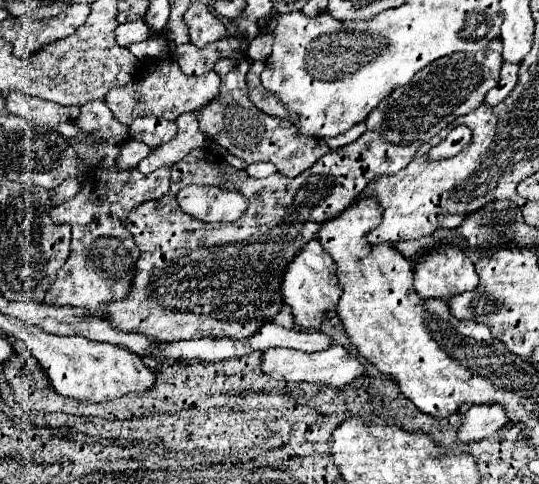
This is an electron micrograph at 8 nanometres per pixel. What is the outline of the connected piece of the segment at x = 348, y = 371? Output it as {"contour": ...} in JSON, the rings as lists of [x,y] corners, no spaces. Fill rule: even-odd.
{"contour":[[[330,346],[328,350],[320,352],[320,354],[304,354],[298,350],[288,350],[288,348],[272,348],[266,350],[262,356],[262,370],[280,380],[290,380],[290,382],[316,382],[322,386],[330,386],[332,390],[344,390],[344,386],[348,386],[354,378],[364,376],[364,364],[360,360],[356,360],[350,352],[346,352],[344,346]]]}

